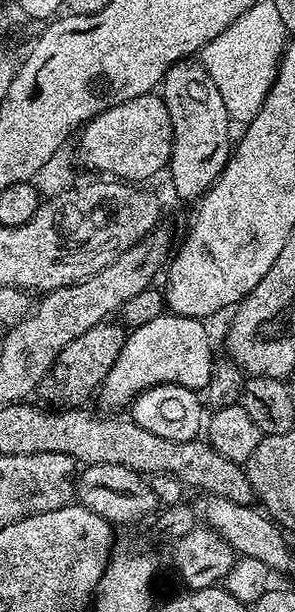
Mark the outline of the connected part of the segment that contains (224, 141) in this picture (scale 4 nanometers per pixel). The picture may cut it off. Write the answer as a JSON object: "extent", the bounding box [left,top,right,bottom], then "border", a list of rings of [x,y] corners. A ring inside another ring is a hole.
{"extent":[160,57,232,200],"border":[[[194,57],[182,59],[166,70],[160,94],[172,121],[174,138],[168,164],[170,183],[180,198],[201,200],[222,175],[232,154],[232,120],[228,109],[224,109],[224,97],[220,97],[216,81],[208,77],[205,65]]]}

